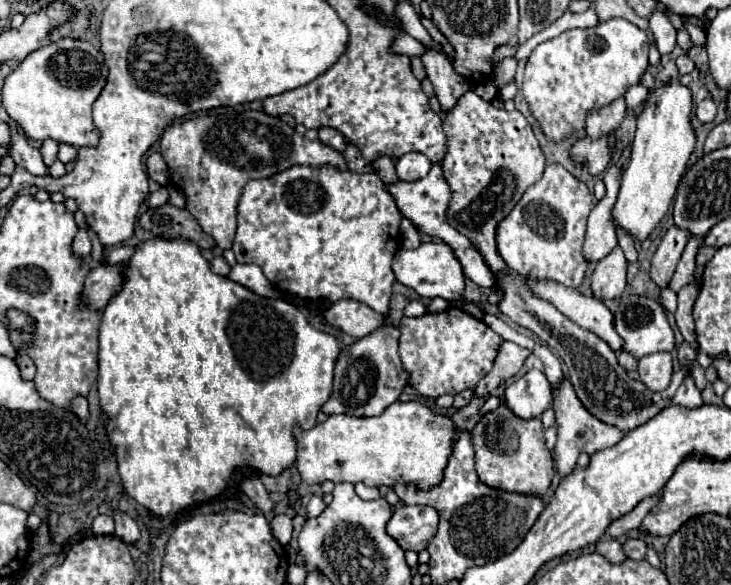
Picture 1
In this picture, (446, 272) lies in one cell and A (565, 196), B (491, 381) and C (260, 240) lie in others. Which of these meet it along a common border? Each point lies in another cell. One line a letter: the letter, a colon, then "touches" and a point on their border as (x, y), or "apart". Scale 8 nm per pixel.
A: apart
B: apart
C: touches (391, 264)

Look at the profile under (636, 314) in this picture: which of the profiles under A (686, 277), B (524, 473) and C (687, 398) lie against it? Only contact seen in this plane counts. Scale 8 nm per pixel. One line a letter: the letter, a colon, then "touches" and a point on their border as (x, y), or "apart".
A: apart
B: apart
C: apart

